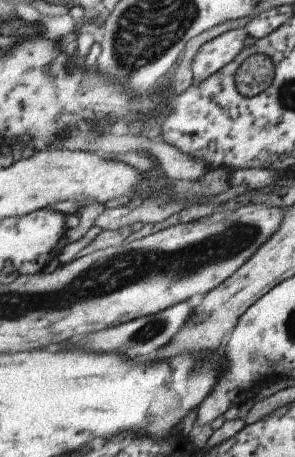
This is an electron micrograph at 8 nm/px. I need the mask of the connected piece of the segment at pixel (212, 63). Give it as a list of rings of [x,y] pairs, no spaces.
[[[245,28],[234,29],[201,45],[192,60],[193,78],[196,83],[206,80],[232,62],[244,48],[244,40],[248,35]]]

